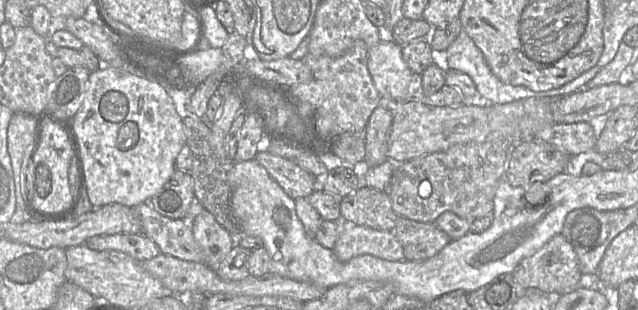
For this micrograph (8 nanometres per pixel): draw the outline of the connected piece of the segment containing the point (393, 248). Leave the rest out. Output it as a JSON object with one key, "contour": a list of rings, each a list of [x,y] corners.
{"contour":[[[346,219],[338,220],[338,234],[331,250],[343,262],[359,255],[372,255],[387,261],[405,259],[393,231],[358,225]]]}

